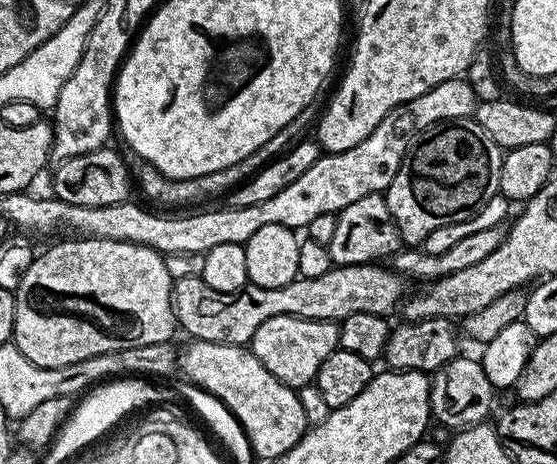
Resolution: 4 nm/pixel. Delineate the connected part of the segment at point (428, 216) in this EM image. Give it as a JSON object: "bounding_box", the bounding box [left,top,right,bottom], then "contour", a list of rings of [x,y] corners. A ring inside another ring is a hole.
{"bounding_box":[384,118,503,245],"contour":[[[472,118],[433,124],[413,137],[406,145],[396,178],[392,178],[384,193],[401,243],[425,245],[432,230],[471,220],[480,214],[491,198],[499,195],[503,155],[503,149],[498,148]]]}

